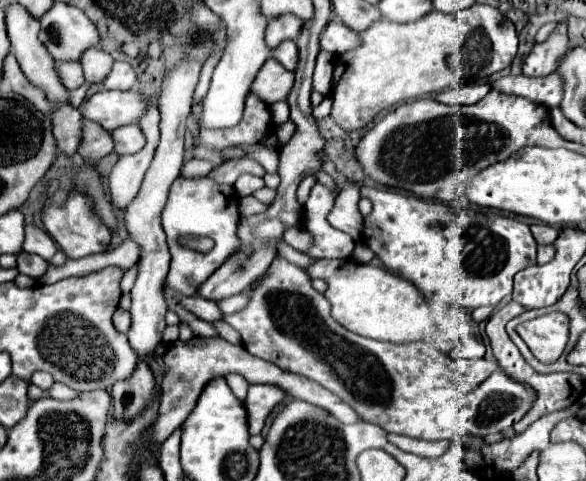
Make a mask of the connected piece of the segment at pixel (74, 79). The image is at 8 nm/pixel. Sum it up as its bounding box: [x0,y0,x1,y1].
[56,61,84,91]

